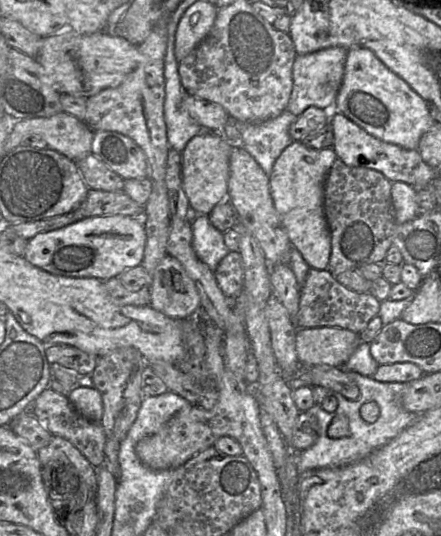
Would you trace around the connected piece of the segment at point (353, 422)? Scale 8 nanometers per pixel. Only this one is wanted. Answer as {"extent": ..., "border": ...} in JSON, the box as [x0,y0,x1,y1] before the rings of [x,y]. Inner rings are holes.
{"extent":[297,371,420,474],"border":[[[352,371],[348,372],[348,376],[353,379],[360,390],[359,397],[356,400],[349,400],[340,393],[333,391],[333,396],[336,396],[338,400],[336,411],[329,413],[321,405],[315,404],[305,412],[317,419],[319,431],[317,441],[302,452],[301,460],[297,465],[299,474],[313,469],[343,467],[360,461],[399,435],[420,415],[409,412],[402,406],[401,397],[407,386],[405,382],[380,382],[373,379],[372,376],[363,376]],[[369,402],[376,403],[379,408],[379,416],[374,422],[366,422],[360,415],[362,405]],[[338,415],[345,415],[348,418],[348,435],[333,439],[328,436],[328,428],[335,416]]]}

